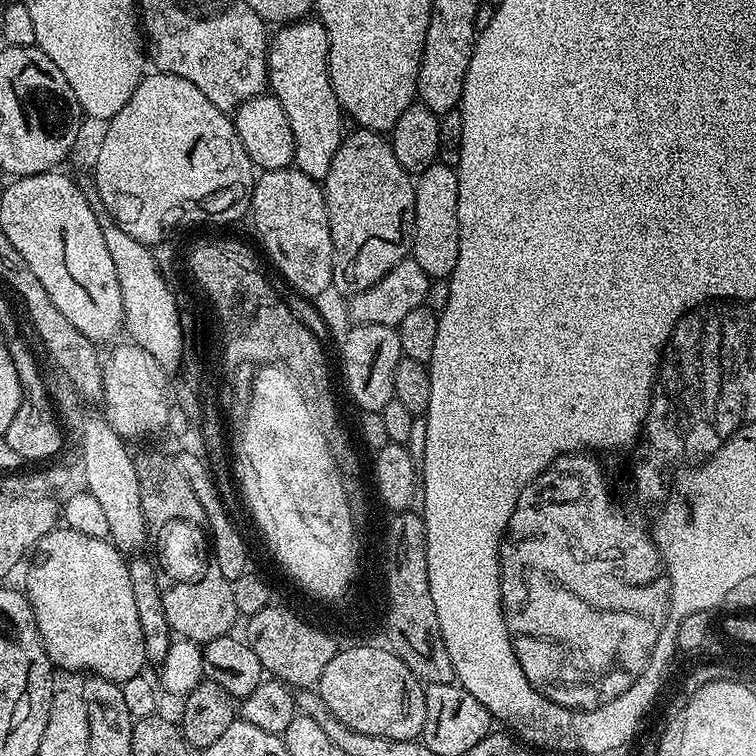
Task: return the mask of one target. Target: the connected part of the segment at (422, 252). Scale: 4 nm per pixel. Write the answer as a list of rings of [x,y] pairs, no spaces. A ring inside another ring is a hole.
[[[439,162],[429,166],[415,177],[416,201],[414,202],[414,234],[412,235],[411,259],[422,266],[429,278],[447,278],[452,275],[458,262],[458,178],[456,169]]]

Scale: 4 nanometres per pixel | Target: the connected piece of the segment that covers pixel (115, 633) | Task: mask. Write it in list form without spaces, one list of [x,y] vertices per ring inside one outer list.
[[[57,526],[38,543],[40,561],[28,572],[26,595],[46,654],[57,669],[69,668],[79,674],[95,674],[121,685],[126,678],[145,671],[148,655],[142,636],[138,606],[134,606],[134,586],[130,586],[128,560],[119,548],[108,540],[86,538],[73,528]]]

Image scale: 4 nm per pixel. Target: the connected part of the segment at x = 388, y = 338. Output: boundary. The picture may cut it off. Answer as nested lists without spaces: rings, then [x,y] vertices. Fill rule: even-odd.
[[[356,324],[344,336],[340,364],[344,367],[344,384],[361,413],[380,412],[394,398],[394,369],[401,358],[400,339],[395,328]]]

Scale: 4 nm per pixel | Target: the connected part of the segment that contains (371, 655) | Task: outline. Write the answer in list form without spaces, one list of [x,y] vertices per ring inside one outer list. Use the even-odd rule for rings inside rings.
[[[370,644],[357,648],[342,648],[340,654],[334,654],[334,658],[326,662],[326,670],[322,670],[318,685],[320,697],[338,722],[342,722],[350,730],[358,730],[358,734],[415,740],[423,733],[426,722],[425,685],[408,669],[400,656],[387,647],[384,648]]]

